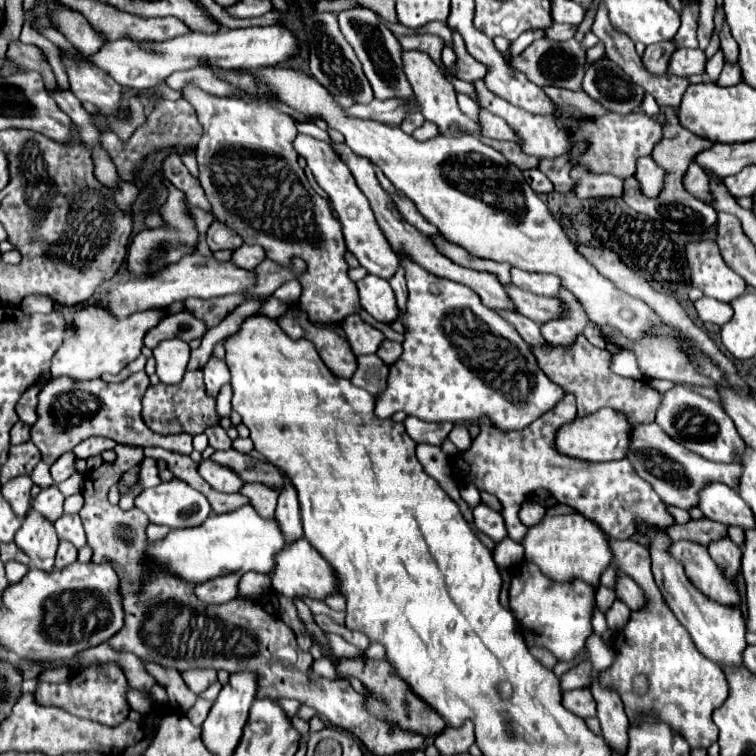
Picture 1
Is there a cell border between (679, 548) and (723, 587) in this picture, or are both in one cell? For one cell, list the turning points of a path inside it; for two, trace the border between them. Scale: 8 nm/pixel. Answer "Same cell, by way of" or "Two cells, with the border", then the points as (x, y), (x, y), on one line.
Same cell, by way of (687, 545)

